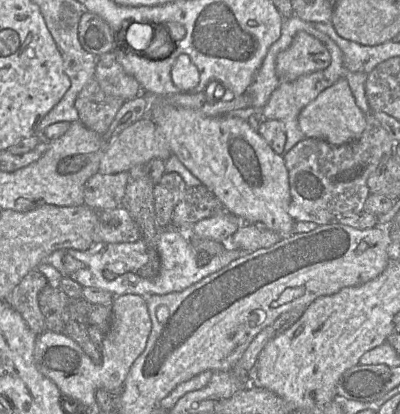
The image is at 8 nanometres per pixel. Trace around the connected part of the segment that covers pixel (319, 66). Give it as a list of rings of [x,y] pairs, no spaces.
[[[300,31],[290,46],[277,55],[275,70],[281,82],[290,82],[323,70],[330,62],[331,55],[326,46],[310,34]]]

